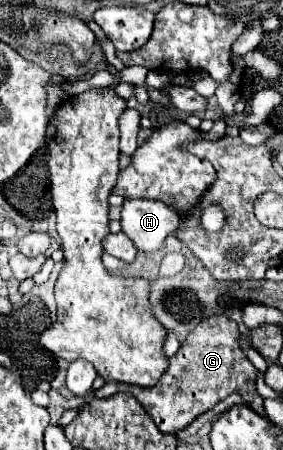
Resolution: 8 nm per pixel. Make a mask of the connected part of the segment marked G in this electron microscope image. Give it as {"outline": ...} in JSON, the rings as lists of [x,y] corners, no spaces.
{"outline":[[[214,314],[210,318],[204,318],[186,336],[186,342],[182,342],[176,356],[168,358],[168,368],[156,386],[142,388],[142,386],[130,386],[122,382],[106,382],[100,390],[96,390],[96,398],[108,398],[116,392],[130,392],[150,414],[158,430],[166,434],[176,434],[184,430],[194,418],[208,412],[220,400],[224,400],[228,394],[234,392],[242,394],[242,398],[254,412],[266,416],[262,408],[262,396],[256,392],[258,370],[240,350],[238,338],[240,338],[238,324],[228,316]]]}

